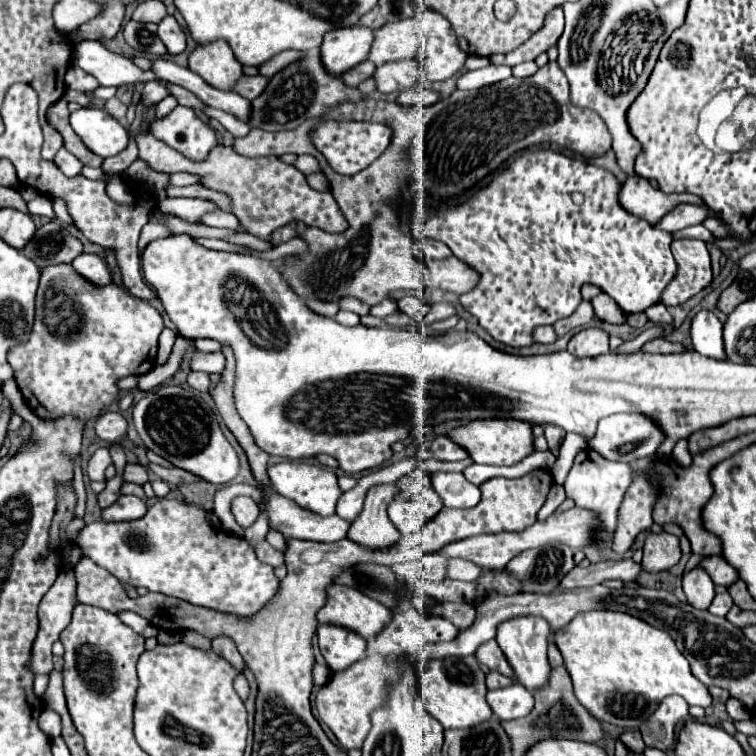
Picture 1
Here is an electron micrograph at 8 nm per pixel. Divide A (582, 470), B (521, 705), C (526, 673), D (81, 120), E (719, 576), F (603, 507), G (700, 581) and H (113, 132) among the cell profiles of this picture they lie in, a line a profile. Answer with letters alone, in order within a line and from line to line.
A F
B
C
D H
E
G

